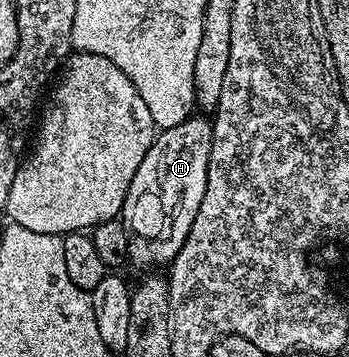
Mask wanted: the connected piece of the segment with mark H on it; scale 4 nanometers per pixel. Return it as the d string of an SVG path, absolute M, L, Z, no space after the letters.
M196 115L190 120L181 120L178 124L171 125L166 132L158 131L153 137L152 146L147 150L147 158L139 162L139 170L135 170L135 178L131 178L120 219L125 221L125 226L129 229L129 259L134 265L137 263L139 267L145 268L141 270L156 269L153 268L156 264L172 264L191 230L191 222L195 222L195 214L199 214L199 202L203 202L203 190L207 190L207 166L213 145L213 126L204 115Z

